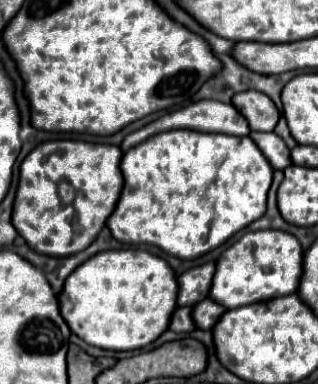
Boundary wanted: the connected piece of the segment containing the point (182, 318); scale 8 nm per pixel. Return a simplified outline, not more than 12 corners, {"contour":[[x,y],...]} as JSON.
{"contour":[[178,307],[170,329],[176,333],[194,331],[192,307]]}

